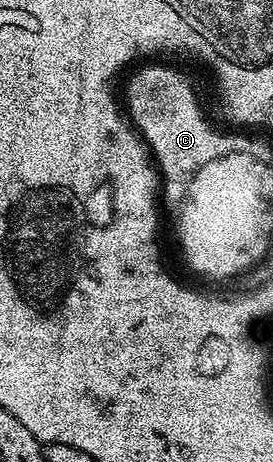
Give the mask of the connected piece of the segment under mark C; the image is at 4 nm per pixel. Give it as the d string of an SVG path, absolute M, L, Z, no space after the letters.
M158 60L151 62L154 63L140 67L126 82L128 118L160 171L160 190L165 205L167 202L171 208L177 208L182 205L188 184L204 164L212 164L212 160L220 160L220 156L237 150L253 151L255 146L252 139L242 135L245 133L229 134L226 130L217 130L206 119L202 102L194 91L194 82L184 71L174 66L161 66Z

